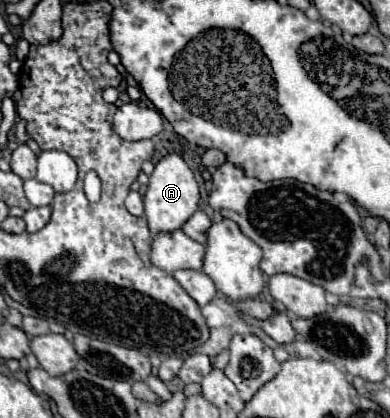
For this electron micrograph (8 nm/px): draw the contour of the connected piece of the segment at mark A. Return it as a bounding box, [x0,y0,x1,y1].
[144,153,200,235]

